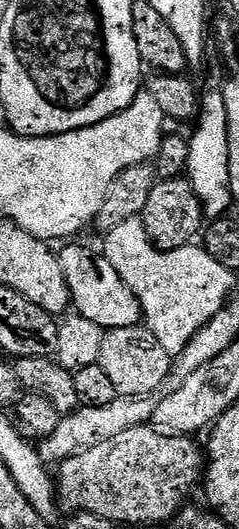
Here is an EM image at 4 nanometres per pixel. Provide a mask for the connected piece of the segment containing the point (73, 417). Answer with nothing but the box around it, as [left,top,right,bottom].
[40,395,154,466]

